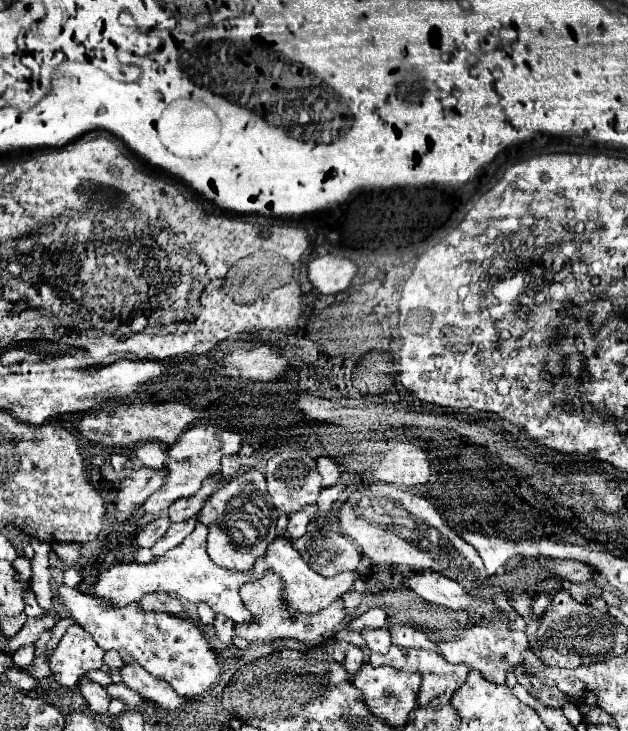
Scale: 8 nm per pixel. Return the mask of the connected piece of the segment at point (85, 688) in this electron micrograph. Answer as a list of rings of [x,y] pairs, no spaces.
[[[83,682],[81,684],[81,694],[83,698],[87,700],[89,704],[89,710],[95,712],[95,714],[107,714],[107,708],[109,708],[109,700],[111,696],[107,694],[107,690],[95,682]]]

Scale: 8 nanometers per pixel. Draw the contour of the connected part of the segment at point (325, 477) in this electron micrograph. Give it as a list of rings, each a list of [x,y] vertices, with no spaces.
[[[319,456],[317,458],[317,466],[321,472],[322,482],[325,486],[337,484],[341,480],[341,466],[331,458],[331,456]]]

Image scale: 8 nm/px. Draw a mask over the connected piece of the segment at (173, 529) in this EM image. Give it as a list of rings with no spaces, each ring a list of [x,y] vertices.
[[[193,516],[193,520],[171,524],[169,530],[167,530],[167,534],[151,548],[153,550],[153,556],[163,556],[167,550],[171,550],[173,546],[177,546],[185,536],[189,536],[193,532],[195,524],[197,524],[197,516]]]

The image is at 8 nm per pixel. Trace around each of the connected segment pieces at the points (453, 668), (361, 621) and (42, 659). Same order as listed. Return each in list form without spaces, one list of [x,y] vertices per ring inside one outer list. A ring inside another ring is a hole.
[[[391,646],[387,654],[371,654],[369,662],[373,666],[381,666],[381,664],[389,664],[389,666],[395,666],[399,670],[407,670],[407,672],[419,672],[423,676],[423,682],[421,682],[421,690],[419,690],[419,704],[429,704],[431,698],[435,696],[451,696],[467,678],[469,674],[469,668],[461,666],[461,664],[449,664],[445,662],[437,652],[433,650],[423,650],[423,648],[397,648],[397,646]]]
[[[373,608],[373,610],[367,610],[365,614],[353,618],[349,624],[351,624],[351,630],[363,630],[363,628],[379,628],[379,626],[385,626],[387,622],[387,614],[381,610],[381,608]]]
[[[51,630],[43,632],[39,636],[39,640],[35,642],[37,644],[37,650],[35,650],[35,660],[33,664],[27,668],[29,674],[33,674],[37,680],[43,680],[47,676],[51,676],[51,668],[49,668],[49,656],[47,656],[47,642],[51,638]]]

